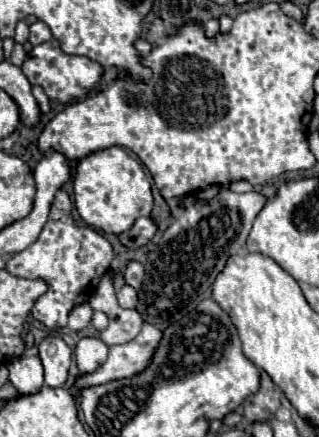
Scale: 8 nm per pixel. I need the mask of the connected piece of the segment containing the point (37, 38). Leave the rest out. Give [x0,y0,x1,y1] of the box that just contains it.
[30,22,52,46]

